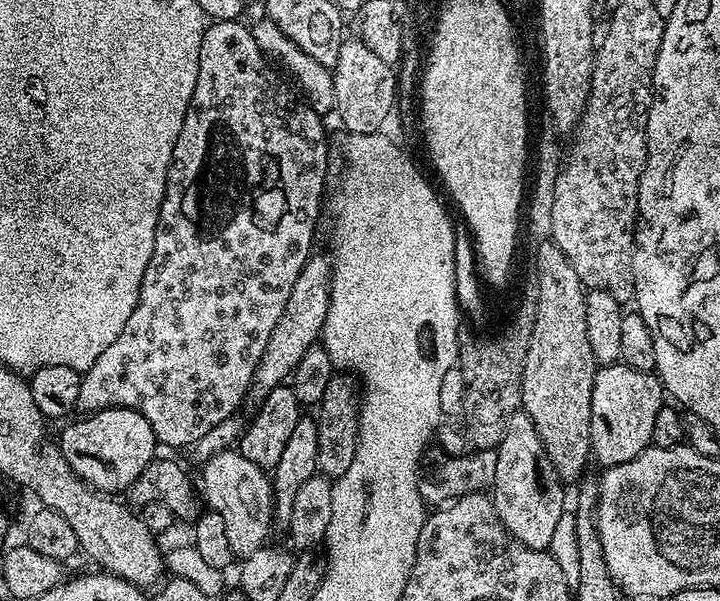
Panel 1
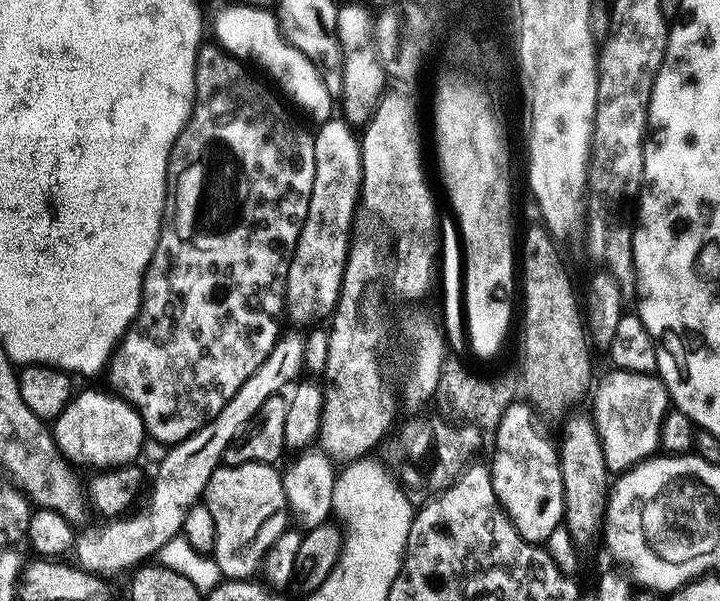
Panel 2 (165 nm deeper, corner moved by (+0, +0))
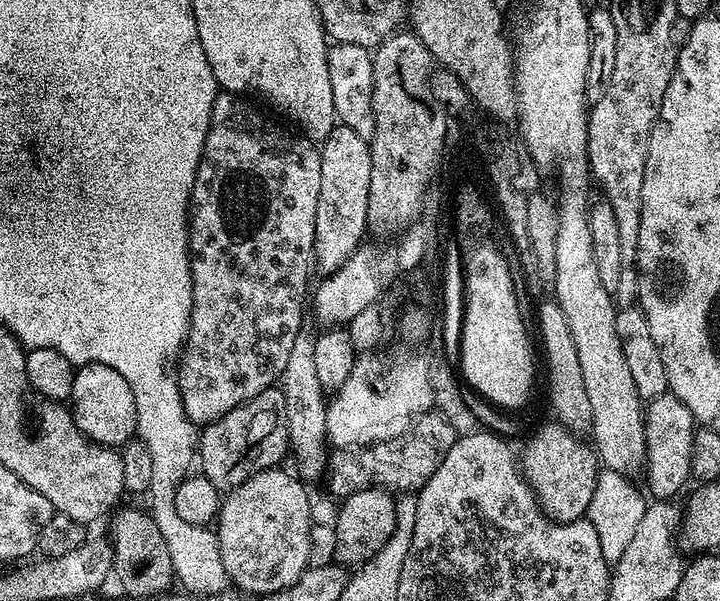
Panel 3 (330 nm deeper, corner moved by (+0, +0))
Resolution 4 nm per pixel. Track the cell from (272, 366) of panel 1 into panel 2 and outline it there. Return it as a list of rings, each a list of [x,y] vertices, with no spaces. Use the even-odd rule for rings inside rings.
[[[333,118],[323,121],[317,128],[320,129],[314,132],[314,190],[310,194],[308,217],[302,226],[304,244],[296,244],[300,248],[312,248],[312,260],[300,256],[300,260],[290,262],[288,271],[286,316],[296,326],[302,326],[300,324],[311,316],[332,316],[343,282],[340,264],[347,264],[347,256],[340,256],[340,252],[346,252],[344,240],[349,243],[352,240],[353,220],[360,203],[362,154],[353,125],[343,118]],[[316,252],[320,252],[320,256],[316,256]],[[324,252],[336,252],[336,256],[324,256]]]

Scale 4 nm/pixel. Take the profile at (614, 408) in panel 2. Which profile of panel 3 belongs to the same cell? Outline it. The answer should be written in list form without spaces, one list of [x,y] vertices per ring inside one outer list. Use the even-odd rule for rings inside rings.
[[[666,391],[658,398],[647,401],[644,408],[644,450],[646,453],[646,469],[648,468],[648,488],[655,499],[660,502],[671,501],[671,496],[690,480],[690,450],[692,449],[692,433],[694,421],[690,410],[677,396]]]

